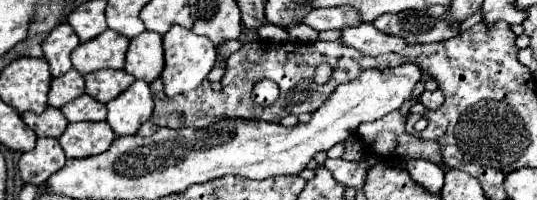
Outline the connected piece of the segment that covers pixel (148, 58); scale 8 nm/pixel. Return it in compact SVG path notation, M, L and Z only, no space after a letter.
M144 31L138 37L130 39L124 71L132 73L136 79L152 83L162 73L162 69L164 69L164 51L160 33Z

